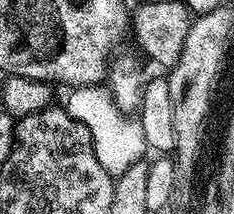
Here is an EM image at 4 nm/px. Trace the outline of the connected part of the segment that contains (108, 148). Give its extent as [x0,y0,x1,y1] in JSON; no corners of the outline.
[64,85,148,175]

